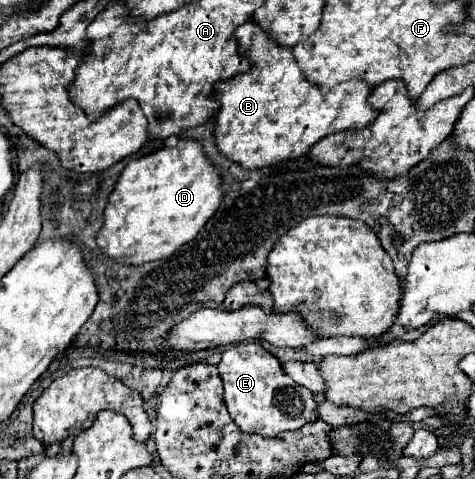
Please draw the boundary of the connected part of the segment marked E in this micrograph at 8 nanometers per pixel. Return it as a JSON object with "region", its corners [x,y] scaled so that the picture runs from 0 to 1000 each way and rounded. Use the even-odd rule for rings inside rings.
{"region":[[[537,714],[499,718],[469,735],[457,768],[474,806],[469,831],[478,856],[507,902],[579,914],[600,898],[629,898],[634,889],[672,877],[659,818],[617,797],[596,777],[587,752],[571,743],[554,722]]]}

